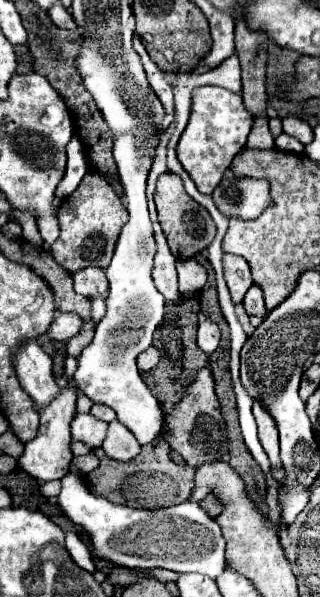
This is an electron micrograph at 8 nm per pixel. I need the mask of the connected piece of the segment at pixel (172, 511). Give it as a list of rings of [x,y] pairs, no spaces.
[[[68,473],[62,479],[58,505],[76,525],[90,533],[96,555],[116,565],[130,569],[160,567],[176,573],[202,573],[212,579],[225,570],[226,541],[222,529],[196,501],[184,501],[162,509],[132,509],[92,495],[78,475]]]

